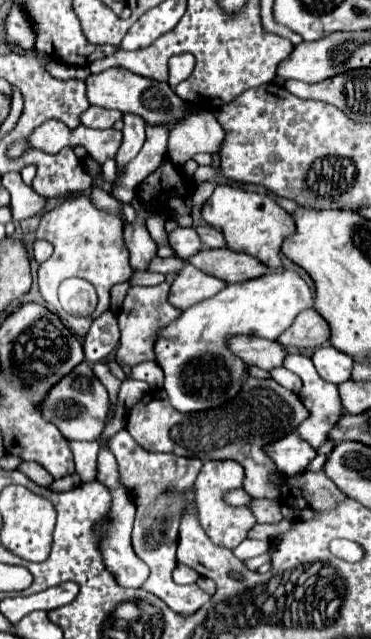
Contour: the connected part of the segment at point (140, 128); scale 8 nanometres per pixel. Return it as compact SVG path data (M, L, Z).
M124 112L122 114L124 118L124 140L122 140L122 148L118 152L118 160L116 160L116 166L118 166L118 172L122 170L122 164L126 164L126 160L132 160L140 148L144 146L144 140L146 140L146 134L144 134L144 126L146 122L136 116L136 114L130 114L130 112Z

